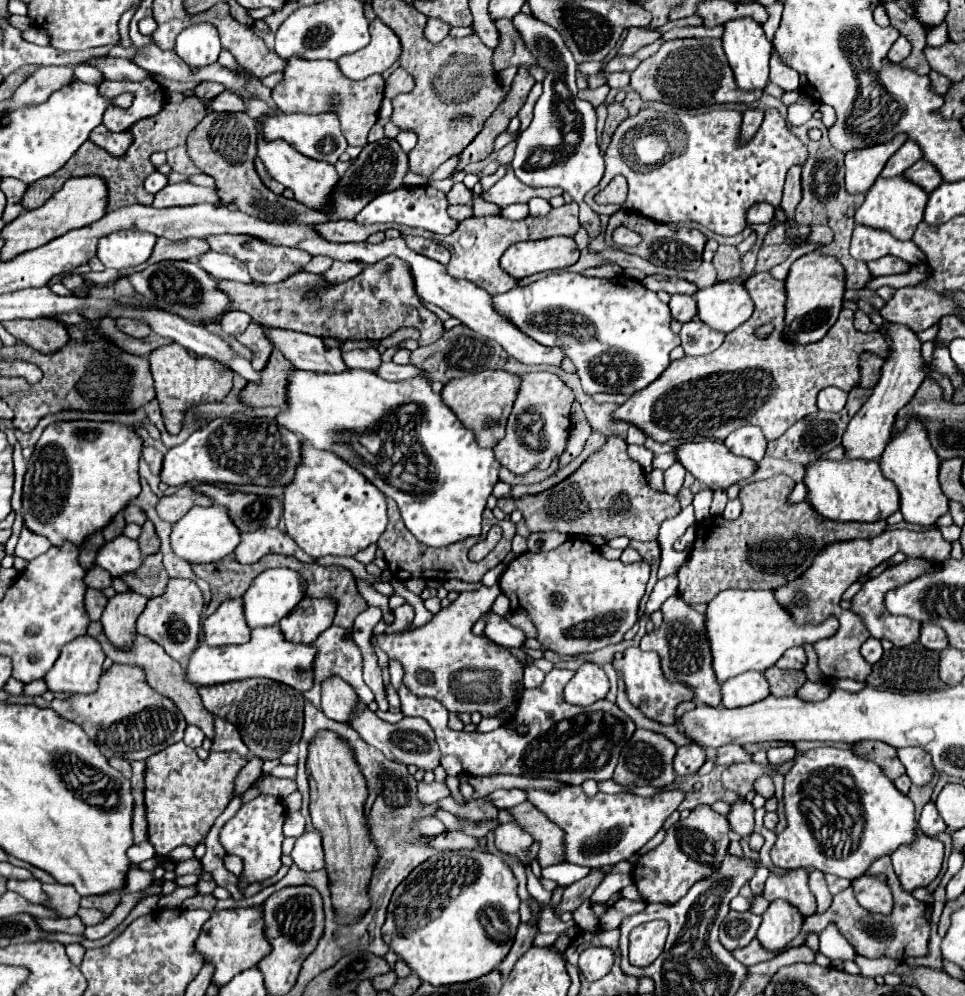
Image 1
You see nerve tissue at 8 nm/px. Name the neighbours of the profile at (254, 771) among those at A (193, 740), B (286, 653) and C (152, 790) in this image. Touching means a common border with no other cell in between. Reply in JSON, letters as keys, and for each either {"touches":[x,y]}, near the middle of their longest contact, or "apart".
{"A":"apart","B":"apart","C":{"touches":[236,776]}}

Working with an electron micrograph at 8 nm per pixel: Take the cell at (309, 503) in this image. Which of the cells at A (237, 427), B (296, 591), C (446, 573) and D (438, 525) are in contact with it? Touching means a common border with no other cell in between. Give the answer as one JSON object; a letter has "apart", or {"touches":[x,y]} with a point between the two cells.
{"A":{"touches":[298,467]},"B":"apart","C":{"touches":[384,529]},"D":{"touches":[347,463]}}

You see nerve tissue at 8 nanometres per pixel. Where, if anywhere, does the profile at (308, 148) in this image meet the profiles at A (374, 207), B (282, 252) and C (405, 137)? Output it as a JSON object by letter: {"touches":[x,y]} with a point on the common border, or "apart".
{"A":"apart","B":"apart","C":"apart"}

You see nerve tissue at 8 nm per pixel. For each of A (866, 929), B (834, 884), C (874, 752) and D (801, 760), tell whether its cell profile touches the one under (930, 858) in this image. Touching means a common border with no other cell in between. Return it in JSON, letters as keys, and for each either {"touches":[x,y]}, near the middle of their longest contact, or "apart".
{"A":{"touches":[898,877]},"B":"apart","C":"apart","D":{"touches":[907,842]}}

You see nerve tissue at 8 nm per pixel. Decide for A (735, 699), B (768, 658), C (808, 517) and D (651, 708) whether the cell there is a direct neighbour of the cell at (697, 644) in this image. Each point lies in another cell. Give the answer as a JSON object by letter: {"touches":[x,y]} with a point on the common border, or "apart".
{"A":{"touches":[720,694]},"B":{"touches":[708,651]},"C":{"touches":[683,599]},"D":{"touches":[663,672]}}

